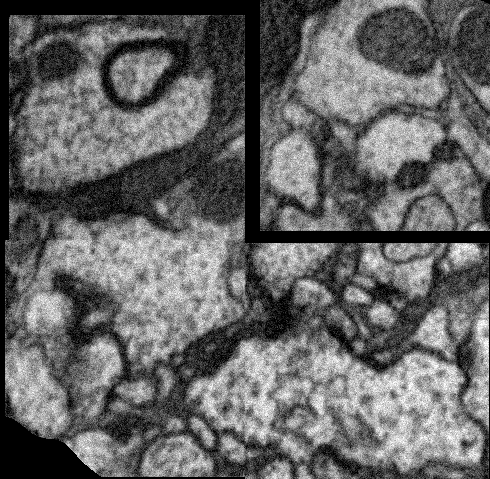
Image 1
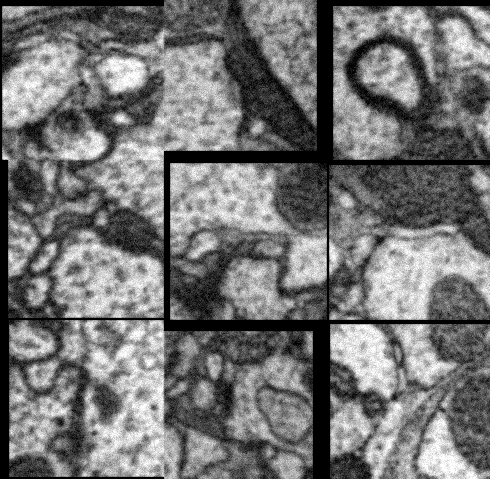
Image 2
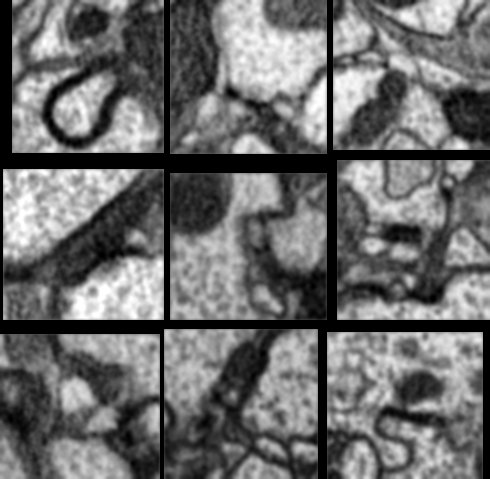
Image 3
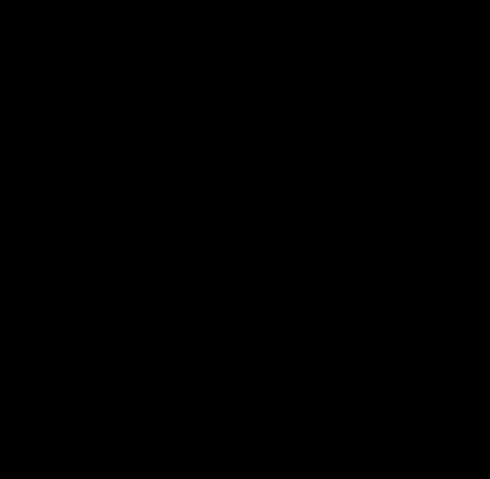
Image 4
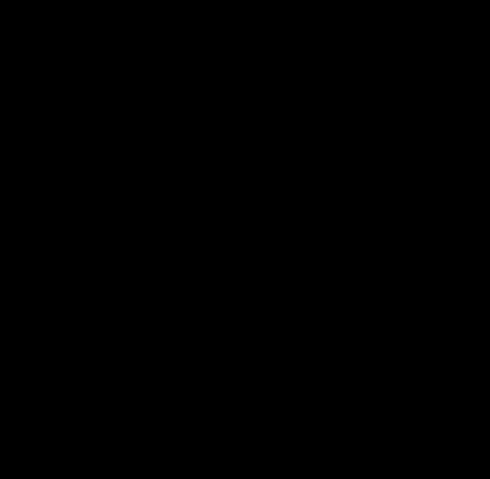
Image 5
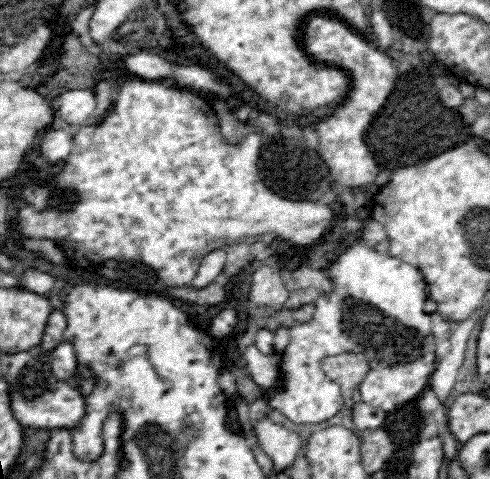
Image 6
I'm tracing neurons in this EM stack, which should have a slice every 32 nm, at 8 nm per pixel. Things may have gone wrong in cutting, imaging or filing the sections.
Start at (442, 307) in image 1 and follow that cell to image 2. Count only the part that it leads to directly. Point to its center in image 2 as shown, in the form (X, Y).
(201, 449)

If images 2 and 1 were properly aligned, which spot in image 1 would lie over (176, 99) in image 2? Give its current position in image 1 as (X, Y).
(101, 261)

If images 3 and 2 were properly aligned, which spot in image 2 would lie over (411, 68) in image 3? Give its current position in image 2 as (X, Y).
(389, 425)

